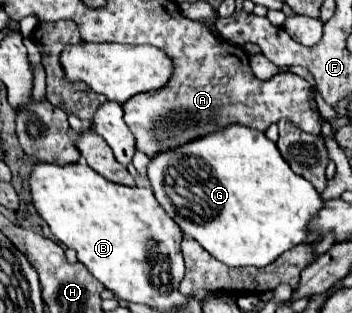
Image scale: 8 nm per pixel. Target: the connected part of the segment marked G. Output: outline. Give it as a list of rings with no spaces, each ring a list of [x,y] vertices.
[[[228,125],[208,139],[196,139],[196,143],[188,143],[188,147],[164,151],[150,161],[148,179],[158,203],[176,221],[182,233],[196,239],[210,255],[230,267],[266,267],[284,251],[318,239],[318,233],[310,231],[308,225],[324,207],[322,197],[310,181],[288,167],[276,143],[262,131]]]

